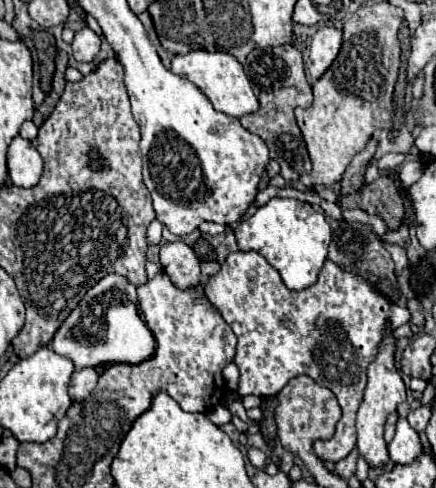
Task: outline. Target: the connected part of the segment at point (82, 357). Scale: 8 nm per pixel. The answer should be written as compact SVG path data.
M108 274L92 286L80 304L70 312L66 322L56 332L52 348L56 354L68 356L76 370L80 370L86 366L96 368L116 362L140 364L154 354L156 340L138 314L136 288L124 276Z

